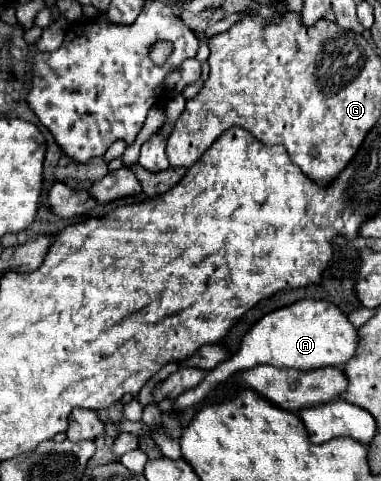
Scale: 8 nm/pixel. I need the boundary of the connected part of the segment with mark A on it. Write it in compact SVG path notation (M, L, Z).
M313 299L297 301L257 321L253 329L243 337L241 349L231 359L223 361L213 371L209 371L195 389L189 389L187 393L179 395L173 401L173 411L183 413L185 409L201 403L201 399L207 397L211 389L215 389L215 385L227 381L235 373L253 369L255 365L273 365L277 369L297 369L297 371L311 371L327 365L345 367L347 361L355 355L357 347L359 329L349 321L349 317L343 311L339 311L337 305Z

